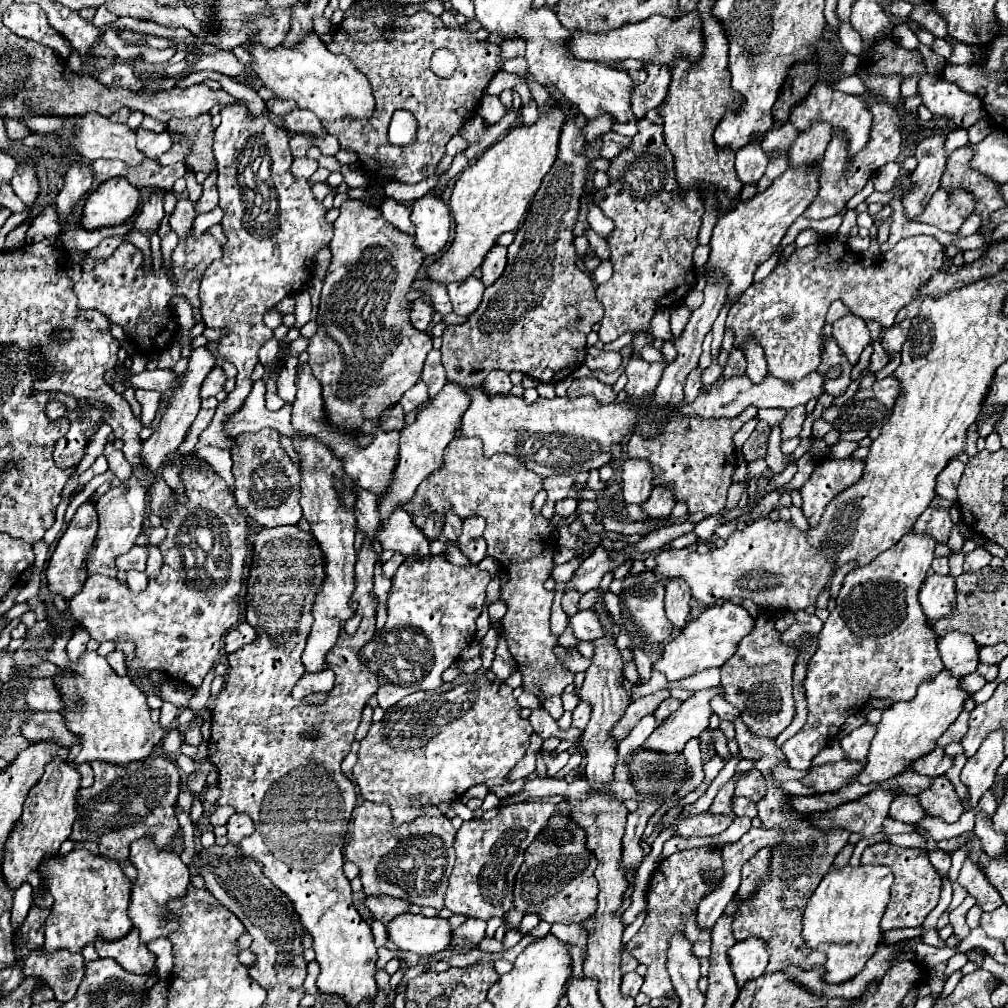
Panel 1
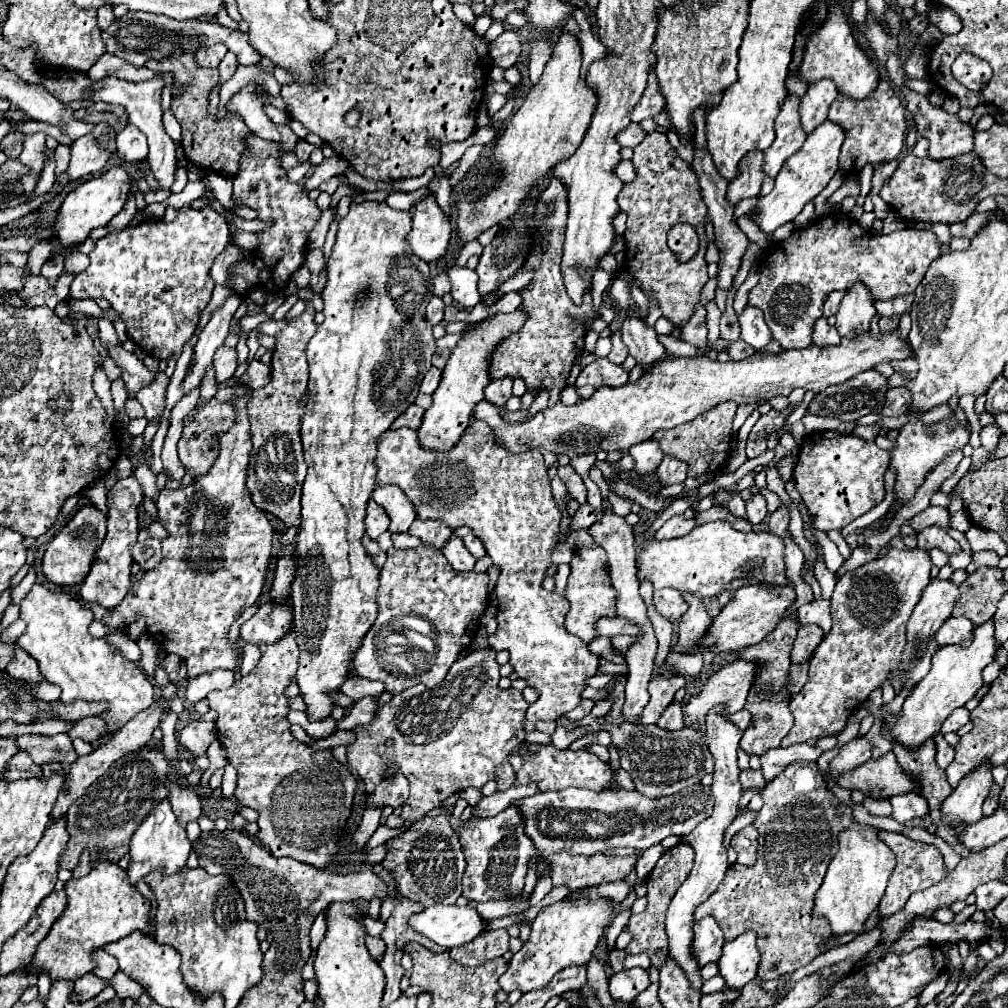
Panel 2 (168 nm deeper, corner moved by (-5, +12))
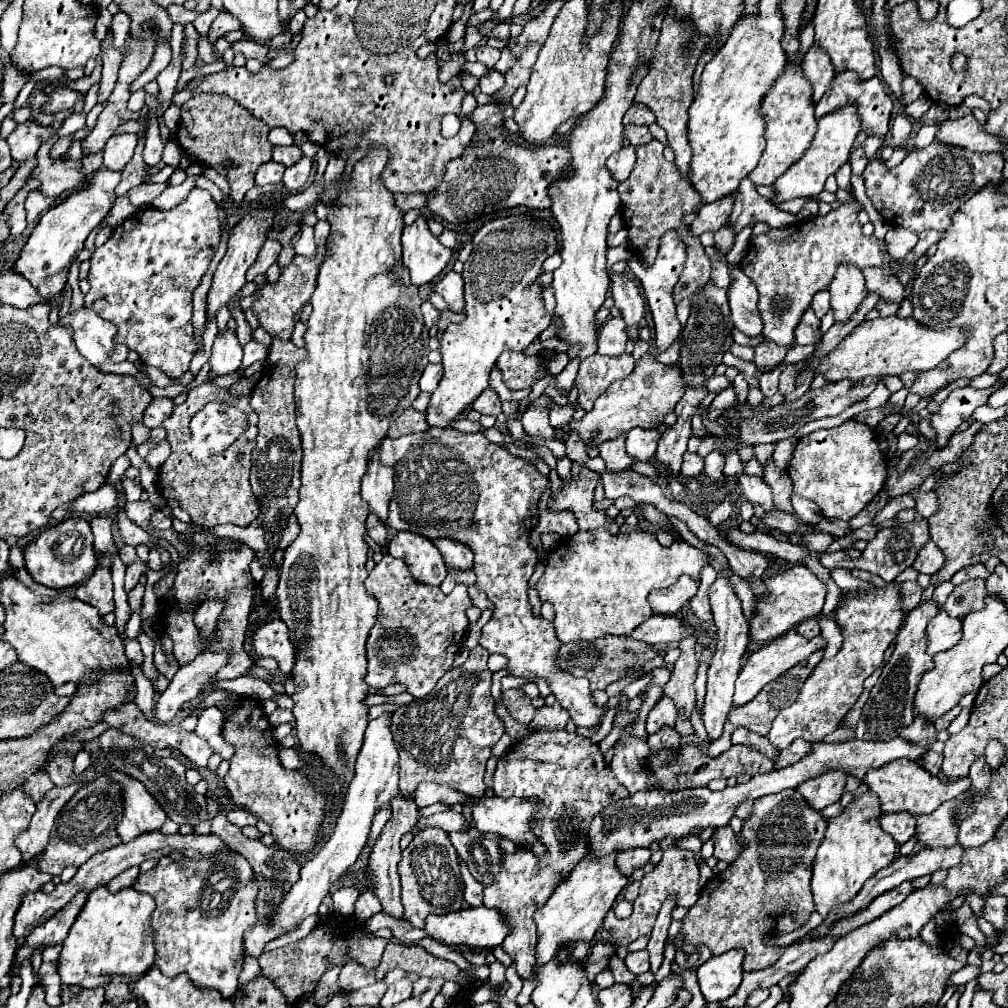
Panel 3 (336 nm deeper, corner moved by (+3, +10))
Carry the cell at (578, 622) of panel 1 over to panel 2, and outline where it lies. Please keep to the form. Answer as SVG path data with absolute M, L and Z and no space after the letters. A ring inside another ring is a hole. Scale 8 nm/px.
M619 616L599 618L595 622L595 630L599 636L607 636L607 638L615 636L615 634L629 634L629 636L639 634L639 628L633 622L627 622L625 618L619 618Z

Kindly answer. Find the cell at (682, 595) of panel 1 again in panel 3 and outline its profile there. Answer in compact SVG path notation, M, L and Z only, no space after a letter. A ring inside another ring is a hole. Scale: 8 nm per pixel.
M685 638L679 642L681 656L675 662L671 680L665 684L663 692L671 696L677 710L683 710L683 718L691 720L691 712L695 708L695 672L697 672L697 656L695 656L695 638Z

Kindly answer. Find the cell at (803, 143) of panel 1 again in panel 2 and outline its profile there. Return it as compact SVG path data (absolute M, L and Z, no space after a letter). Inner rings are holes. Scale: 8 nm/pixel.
M827 78L823 82L815 82L815 86L807 90L807 94L801 100L801 110L799 110L801 126L805 134L811 134L819 124L827 120L827 112L835 96L837 96L835 84L827 82Z

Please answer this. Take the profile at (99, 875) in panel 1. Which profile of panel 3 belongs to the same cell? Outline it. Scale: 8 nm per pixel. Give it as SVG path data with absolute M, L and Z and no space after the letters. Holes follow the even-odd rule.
M105 886L95 888L63 942L59 956L59 976L63 984L75 986L87 976L101 974L127 974L139 980L149 972L155 960L155 938L151 928L153 910L155 902L143 892L127 888L111 894Z

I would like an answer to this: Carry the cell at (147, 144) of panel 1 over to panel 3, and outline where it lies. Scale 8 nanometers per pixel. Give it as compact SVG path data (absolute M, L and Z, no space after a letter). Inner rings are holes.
M121 134L111 136L105 144L105 168L109 170L123 170L123 166L131 160L135 150L135 134Z

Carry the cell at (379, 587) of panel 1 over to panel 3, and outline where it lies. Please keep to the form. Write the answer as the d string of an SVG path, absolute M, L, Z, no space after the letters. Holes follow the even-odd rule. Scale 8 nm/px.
M369 514L367 518L367 534L383 548L387 548L389 544L389 532L387 532L387 526L375 516L375 514Z

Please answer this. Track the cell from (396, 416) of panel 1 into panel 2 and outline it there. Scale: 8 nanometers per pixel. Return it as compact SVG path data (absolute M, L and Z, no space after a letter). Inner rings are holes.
M413 404L413 406L409 406L393 424L391 424L391 428L403 428L403 426L407 426L407 428L413 428L413 430L417 430L419 428L419 424L421 424L421 418L423 418L423 408L419 408L417 404Z

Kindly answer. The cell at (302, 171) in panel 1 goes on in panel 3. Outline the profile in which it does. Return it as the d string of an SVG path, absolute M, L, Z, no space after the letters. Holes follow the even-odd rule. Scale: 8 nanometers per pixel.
M267 162L263 166L259 166L257 174L255 174L255 184L257 186L265 186L265 184L279 184L283 180L283 172L285 166L277 164L277 162Z

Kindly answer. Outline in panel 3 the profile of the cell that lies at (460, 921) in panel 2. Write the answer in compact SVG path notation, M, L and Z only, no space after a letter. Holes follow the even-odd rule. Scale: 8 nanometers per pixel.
M485 906L465 908L459 912L449 912L445 916L429 916L425 930L429 936L433 936L439 942L467 944L471 948L497 948L503 944L505 936L511 934L511 926L505 922L503 914L497 908L485 908Z

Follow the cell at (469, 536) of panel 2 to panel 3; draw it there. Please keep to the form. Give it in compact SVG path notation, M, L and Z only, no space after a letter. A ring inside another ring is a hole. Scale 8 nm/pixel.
M447 538L433 540L433 544L439 548L447 570L469 570L473 566L471 550L465 544L459 544L459 542L447 540Z

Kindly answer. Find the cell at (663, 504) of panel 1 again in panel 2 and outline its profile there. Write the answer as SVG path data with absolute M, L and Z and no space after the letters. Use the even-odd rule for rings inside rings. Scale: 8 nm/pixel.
M663 458L659 464L655 478L659 480L661 486L671 486L671 484L681 484L687 478L687 464L679 462L677 458Z

